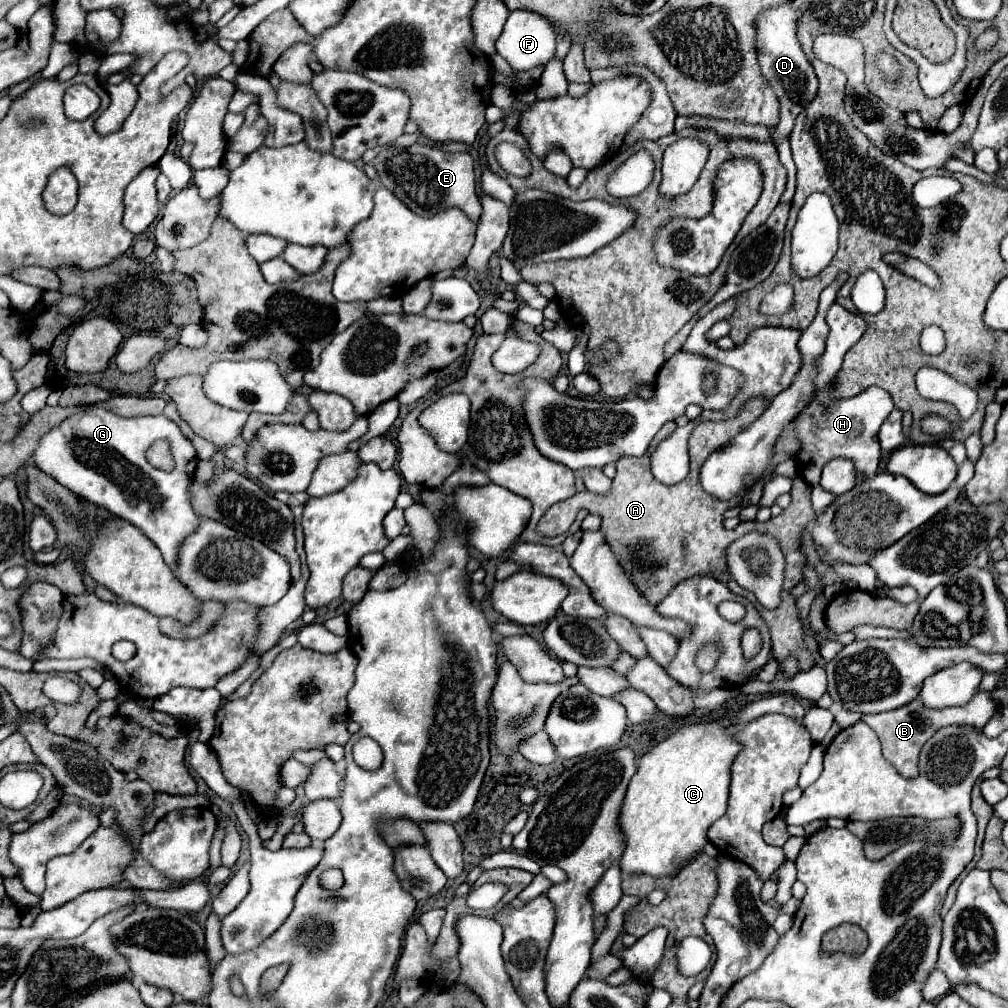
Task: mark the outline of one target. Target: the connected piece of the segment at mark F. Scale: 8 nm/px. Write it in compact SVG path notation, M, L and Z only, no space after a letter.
M513 10L509 12L509 18L503 26L501 36L497 38L495 48L497 54L501 54L515 72L525 72L535 66L543 66L553 58L555 38L557 38L557 28L549 22L549 18L531 10Z

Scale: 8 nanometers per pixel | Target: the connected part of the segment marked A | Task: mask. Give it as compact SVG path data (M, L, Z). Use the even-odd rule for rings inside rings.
M755 396L751 400L745 402L745 406L741 408L741 412L729 420L721 420L721 422L701 422L699 426L695 426L695 430L689 436L689 458L691 458L691 472L685 480L681 480L679 484L673 486L665 486L659 484L655 480L655 476L651 474L649 468L649 458L651 452L659 446L661 440L669 438L675 430L675 422L667 422L655 436L655 444L651 446L651 450L641 456L641 458L621 458L617 462L617 474L613 478L611 490L607 494L593 494L593 492L579 492L563 502L557 502L555 506L551 506L543 515L539 524L537 524L537 532L541 536L559 536L567 532L574 522L577 510L579 508L587 508L591 514L601 516L601 528L599 532L603 534L605 542L611 546L615 558L619 560L619 564L623 566L627 578L637 586L637 590L641 592L641 596L647 598L649 604L659 604L659 600L665 598L665 594L677 586L681 580L695 576L695 574L709 574L715 576L717 580L725 582L729 586L731 592L749 598L751 602L755 600L751 592L743 590L733 576L729 574L727 568L727 558L725 558L725 550L733 544L733 540L749 534L749 532L763 532L773 536L783 554L785 554L785 577L783 582L783 592L781 592L781 604L775 610L767 610L761 604L755 604L755 608L759 610L759 614L763 616L763 620L767 622L769 634L771 634L771 646L773 646L773 656L781 662L787 656L795 654L801 662L801 670L809 670L815 662L813 656L805 650L803 644L803 628L801 628L801 620L795 608L795 598L789 596L789 588L793 588L797 582L803 578L802 569L805 564L805 556L799 550L801 546L801 534L807 528L809 522L815 520L813 510L811 510L811 486L806 483L802 477L795 479L791 488L791 503L780 515L772 517L765 523L759 522L741 522L735 530L725 530L723 526L723 512L729 508L739 506L739 500L719 500L715 496L709 496L699 482L699 472L701 466L705 464L705 460L719 448L723 448L729 440L733 440L739 432L743 432L743 428L747 428L749 424L753 424L753 420L757 420L767 408L769 408L769 400ZM639 556L643 562L649 562L647 566L639 566Z

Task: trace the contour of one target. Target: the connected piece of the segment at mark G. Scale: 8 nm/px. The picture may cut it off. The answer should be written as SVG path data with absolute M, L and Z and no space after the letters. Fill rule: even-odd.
M89 406L51 428L39 440L39 446L27 464L53 476L77 496L141 528L161 550L165 564L171 570L177 570L179 546L185 536L191 536L197 530L199 518L191 510L187 492L197 458L191 442L181 434L175 422L165 416L121 418L99 406ZM159 438L165 438L173 446L173 472L157 470L145 458L145 450Z

